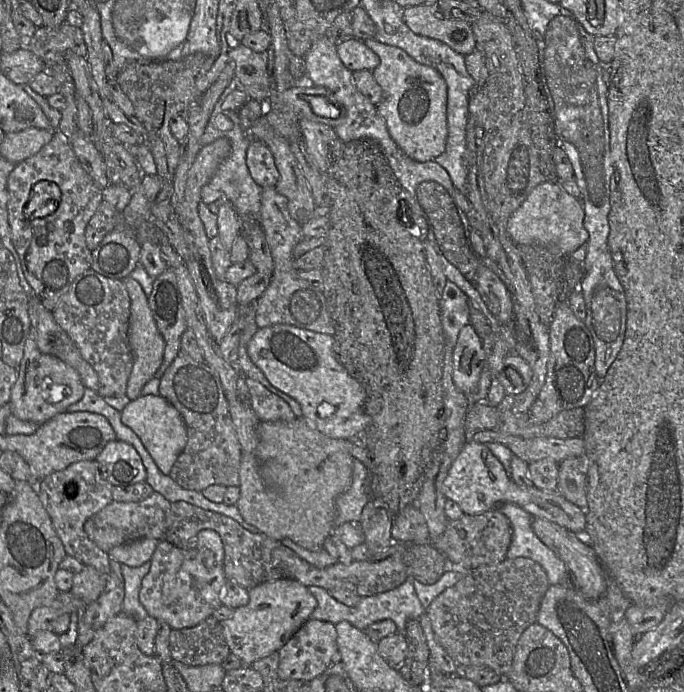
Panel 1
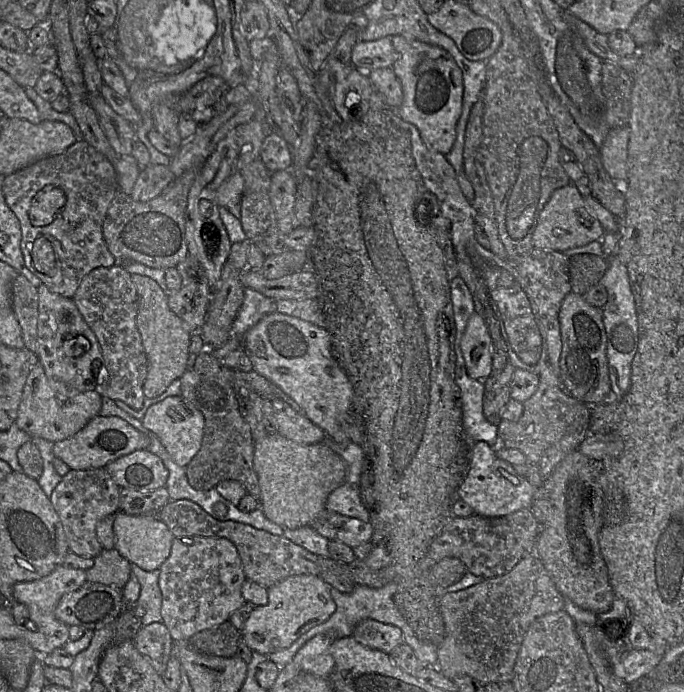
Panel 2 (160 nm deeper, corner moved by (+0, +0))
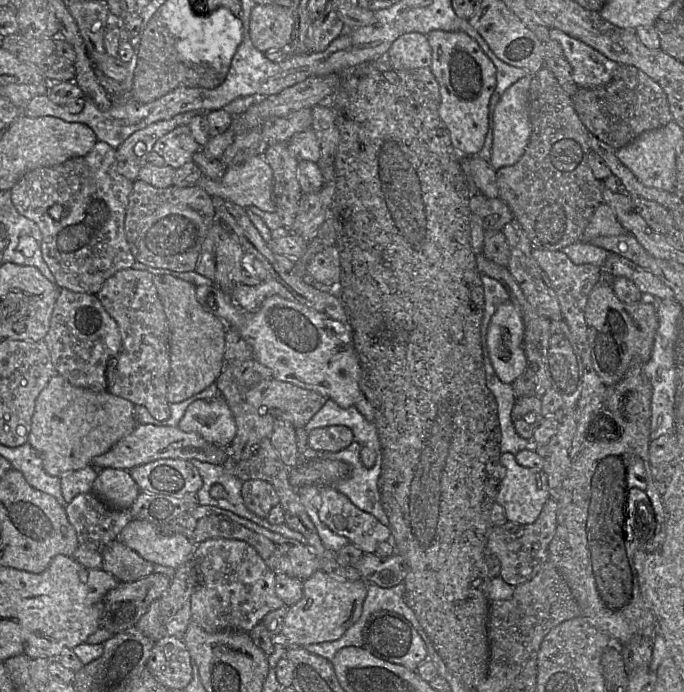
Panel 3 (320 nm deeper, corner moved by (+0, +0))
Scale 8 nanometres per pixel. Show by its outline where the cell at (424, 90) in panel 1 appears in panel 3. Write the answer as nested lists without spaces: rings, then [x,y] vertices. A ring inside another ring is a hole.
[[[432,31],[426,35],[432,50],[430,70],[440,88],[438,114],[445,124],[453,149],[459,157],[476,156],[483,147],[488,130],[492,130],[493,116],[489,113],[489,102],[496,87],[496,68],[477,41],[465,32]]]

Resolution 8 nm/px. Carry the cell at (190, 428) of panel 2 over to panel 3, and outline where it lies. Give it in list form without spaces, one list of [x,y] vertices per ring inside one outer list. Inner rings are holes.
[[[223,397],[197,399],[189,404],[178,424],[183,432],[195,433],[216,446],[228,446],[236,434],[232,411]]]

